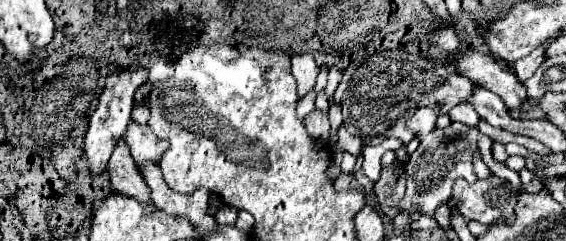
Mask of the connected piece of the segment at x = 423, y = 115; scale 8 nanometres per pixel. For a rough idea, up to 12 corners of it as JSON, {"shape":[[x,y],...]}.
{"shape":[[437,106],[419,108],[407,128],[423,138],[435,130]]}

